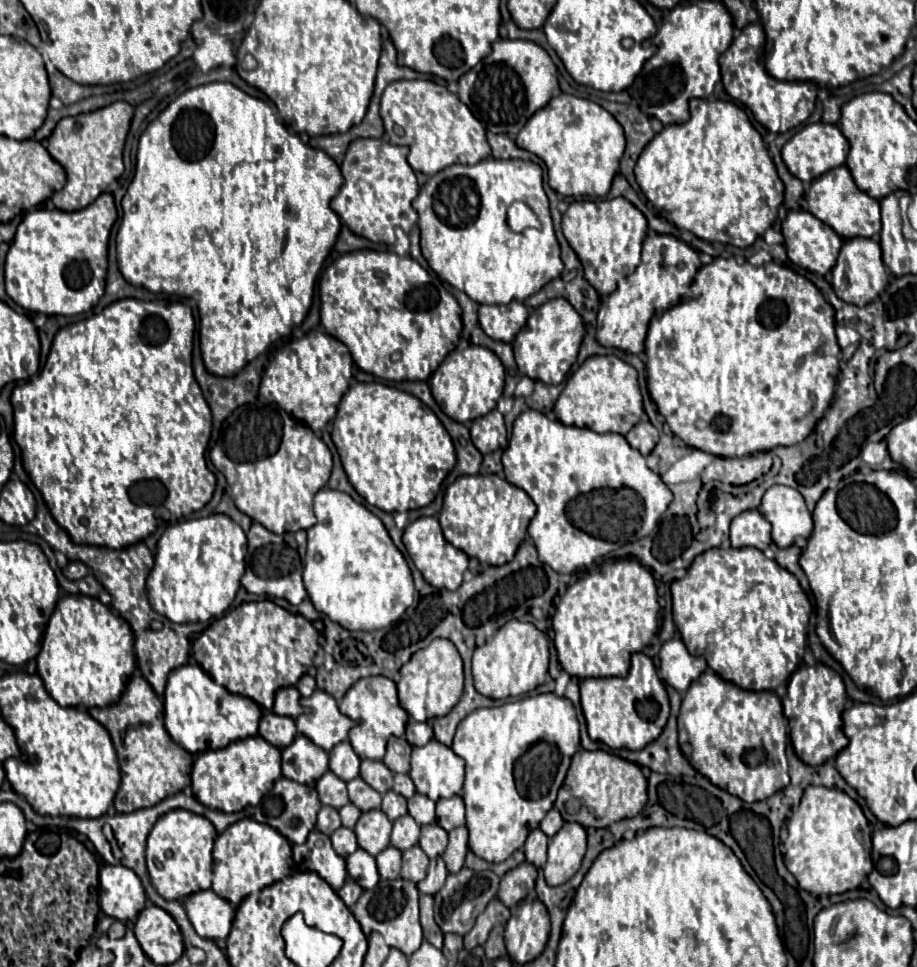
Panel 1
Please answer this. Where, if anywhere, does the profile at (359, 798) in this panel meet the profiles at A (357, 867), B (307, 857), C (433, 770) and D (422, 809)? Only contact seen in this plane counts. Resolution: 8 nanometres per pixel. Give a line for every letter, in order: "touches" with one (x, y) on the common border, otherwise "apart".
A: apart
B: apart
C: apart
D: apart

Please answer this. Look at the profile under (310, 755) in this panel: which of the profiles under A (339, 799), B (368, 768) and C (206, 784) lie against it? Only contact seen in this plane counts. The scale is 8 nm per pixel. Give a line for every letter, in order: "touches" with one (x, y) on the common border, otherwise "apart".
A: touches (319, 777)
B: apart
C: touches (281, 762)

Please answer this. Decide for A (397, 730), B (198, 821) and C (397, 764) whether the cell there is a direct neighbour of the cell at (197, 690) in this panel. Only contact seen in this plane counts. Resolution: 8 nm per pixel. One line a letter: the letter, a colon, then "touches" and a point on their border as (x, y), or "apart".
A: apart
B: apart
C: apart

